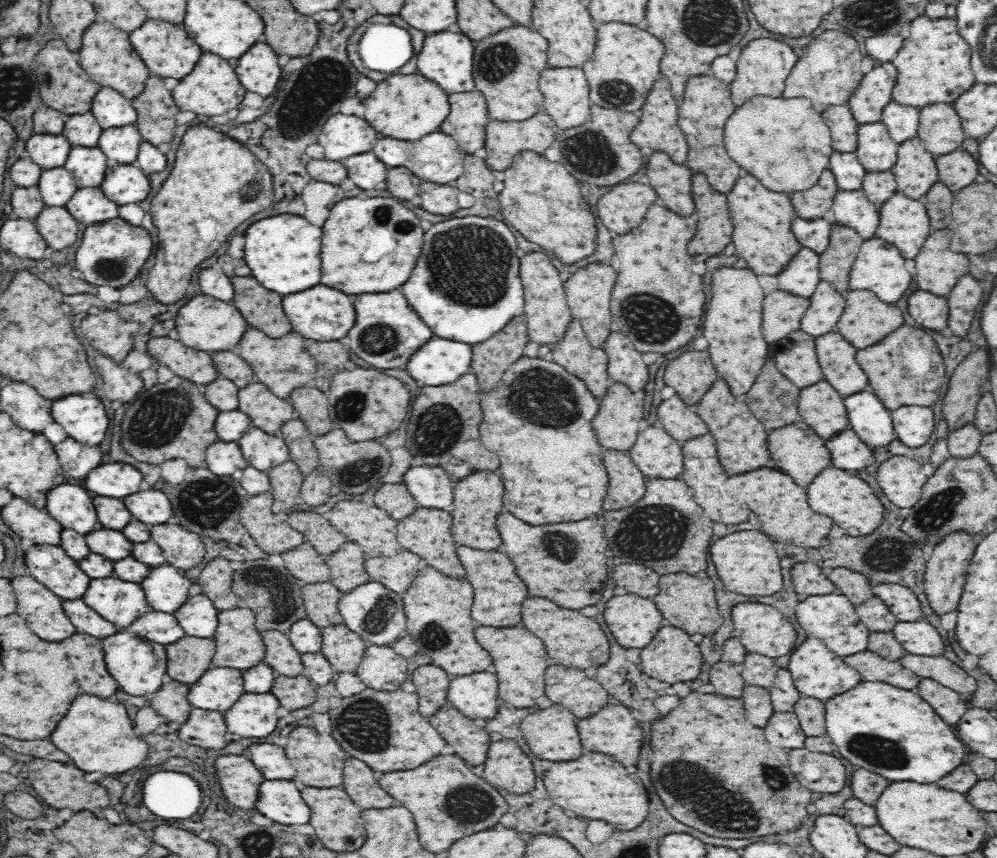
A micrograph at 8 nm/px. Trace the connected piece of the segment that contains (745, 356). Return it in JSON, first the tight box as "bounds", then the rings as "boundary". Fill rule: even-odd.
{"bounds":[704,268,770,398],"boundary":[[[718,268],[710,282],[710,294],[704,318],[704,336],[710,342],[710,356],[718,374],[730,384],[732,394],[743,398],[768,362],[770,346],[762,336],[764,292],[752,270]]]}

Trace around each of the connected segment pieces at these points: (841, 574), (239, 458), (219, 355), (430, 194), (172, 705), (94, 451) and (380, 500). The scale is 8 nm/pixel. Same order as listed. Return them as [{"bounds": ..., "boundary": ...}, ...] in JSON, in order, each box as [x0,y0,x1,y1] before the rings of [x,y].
[{"bounds":[823,567,873,604],"boundary":[[[823,567],[823,573],[834,583],[836,592],[850,598],[852,604],[862,604],[873,596],[870,580],[863,574],[844,567]]]},{"bounds":[205,441,249,476],"boundary":[[[216,441],[205,452],[205,466],[214,474],[220,476],[231,475],[236,470],[244,470],[249,465],[246,457],[242,454],[238,441]]]},{"bounds":[211,350,255,388],"boundary":[[[236,350],[218,351],[211,355],[219,375],[232,380],[238,385],[238,388],[244,388],[247,384],[255,381],[255,371]]]},{"bounds":[420,182,460,214],"boundary":[[[421,182],[420,198],[422,200],[422,208],[432,212],[432,214],[452,214],[460,209],[457,196],[460,192],[459,188],[450,184],[438,184],[435,182]]]},{"bounds":[152,680,193,725],"boundary":[[[170,680],[154,694],[152,706],[167,722],[186,725],[193,710],[192,704],[188,702],[188,692],[190,692],[188,684]]]},{"bounds":[53,437,102,480],"boundary":[[[70,437],[53,447],[60,458],[62,468],[64,468],[63,474],[70,476],[70,478],[84,480],[94,468],[100,466],[100,460],[102,460],[100,448],[84,446]]]},{"bounds":[374,482,418,520],"boundary":[[[404,482],[400,484],[384,484],[382,488],[378,488],[374,498],[376,498],[376,506],[388,510],[392,514],[392,518],[396,518],[396,520],[410,516],[418,508],[416,500],[406,490]]]}]

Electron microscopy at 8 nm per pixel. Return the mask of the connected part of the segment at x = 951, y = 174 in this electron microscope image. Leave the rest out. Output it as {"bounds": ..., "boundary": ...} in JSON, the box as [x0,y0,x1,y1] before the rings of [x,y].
{"bounds":[935,152,980,190],"boundary":[[[950,152],[946,156],[942,155],[935,160],[940,172],[940,180],[952,190],[962,190],[964,186],[972,184],[976,180],[976,176],[980,174],[978,170],[978,162],[970,156],[970,152]]]}

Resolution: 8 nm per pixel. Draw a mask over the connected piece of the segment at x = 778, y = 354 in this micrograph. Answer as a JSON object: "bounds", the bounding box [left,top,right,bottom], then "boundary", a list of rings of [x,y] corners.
{"bounds":[772,330,824,389],"boundary":[[[802,330],[772,344],[772,360],[782,374],[801,389],[824,380],[816,354],[816,337]]]}

